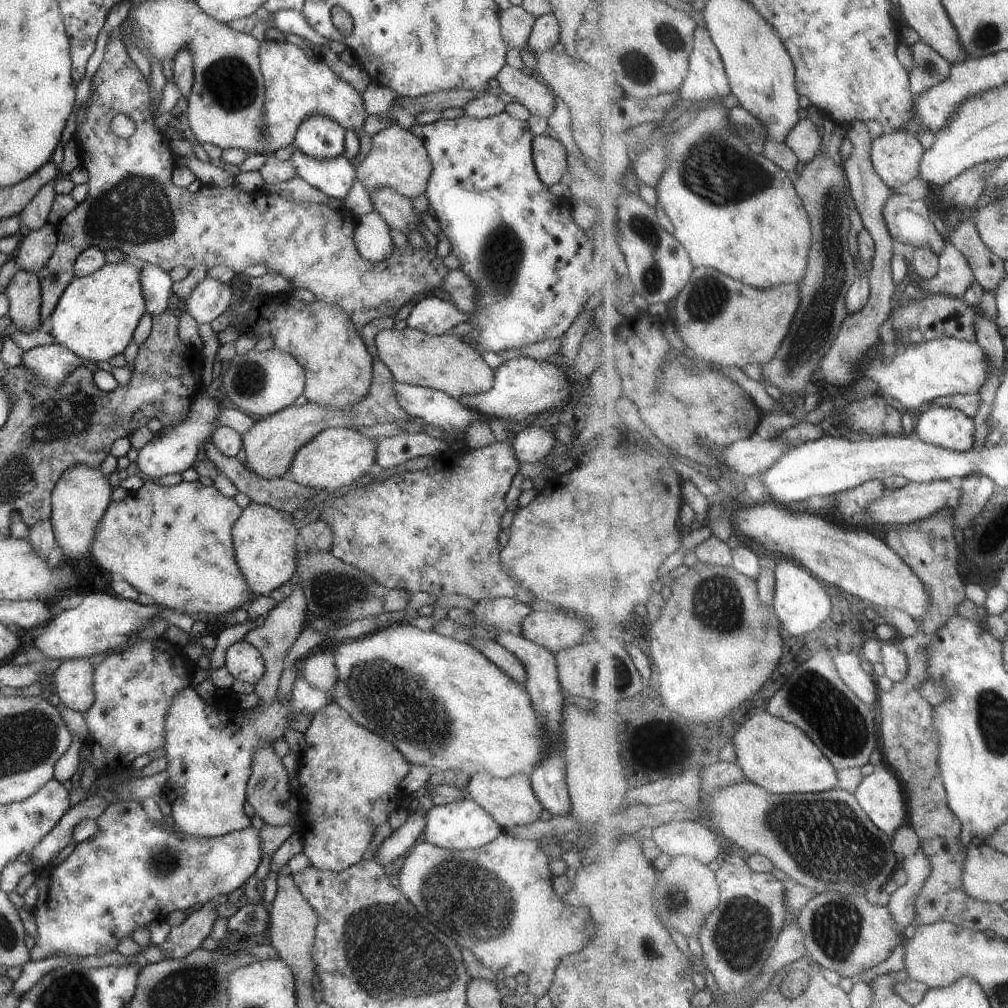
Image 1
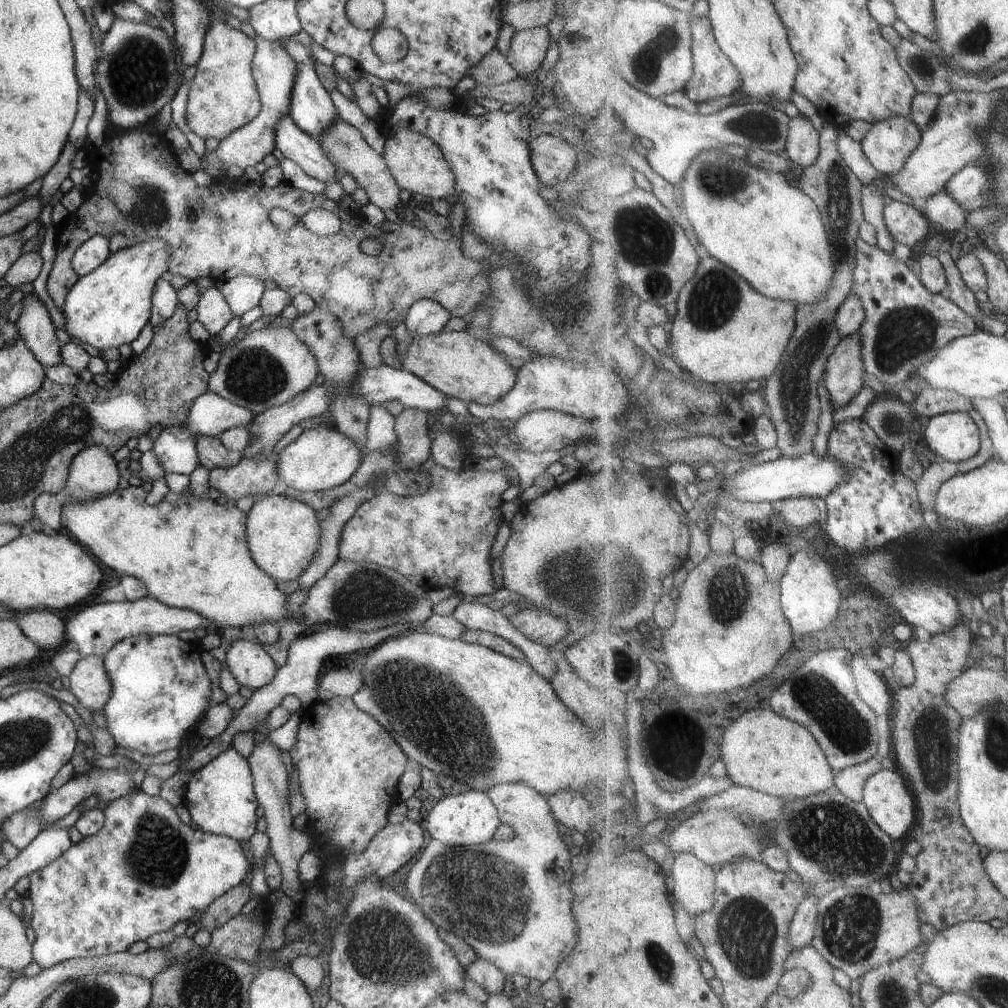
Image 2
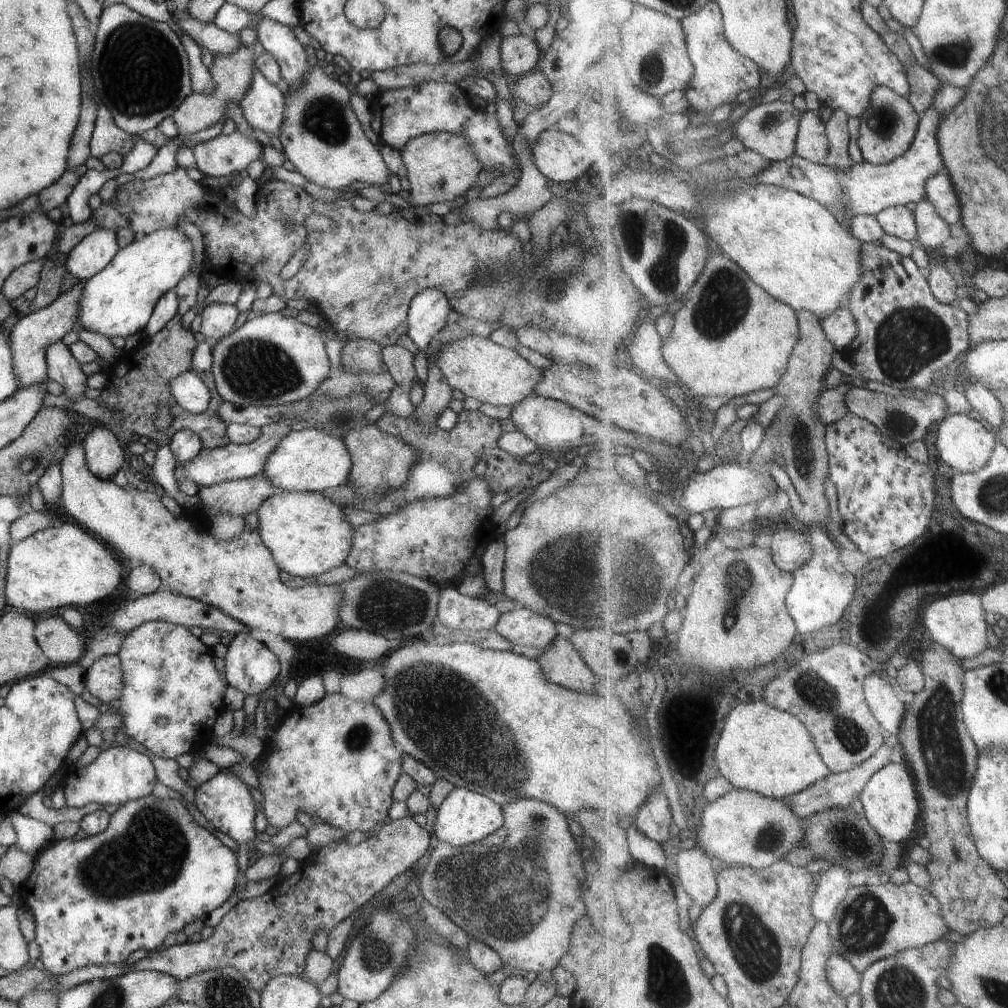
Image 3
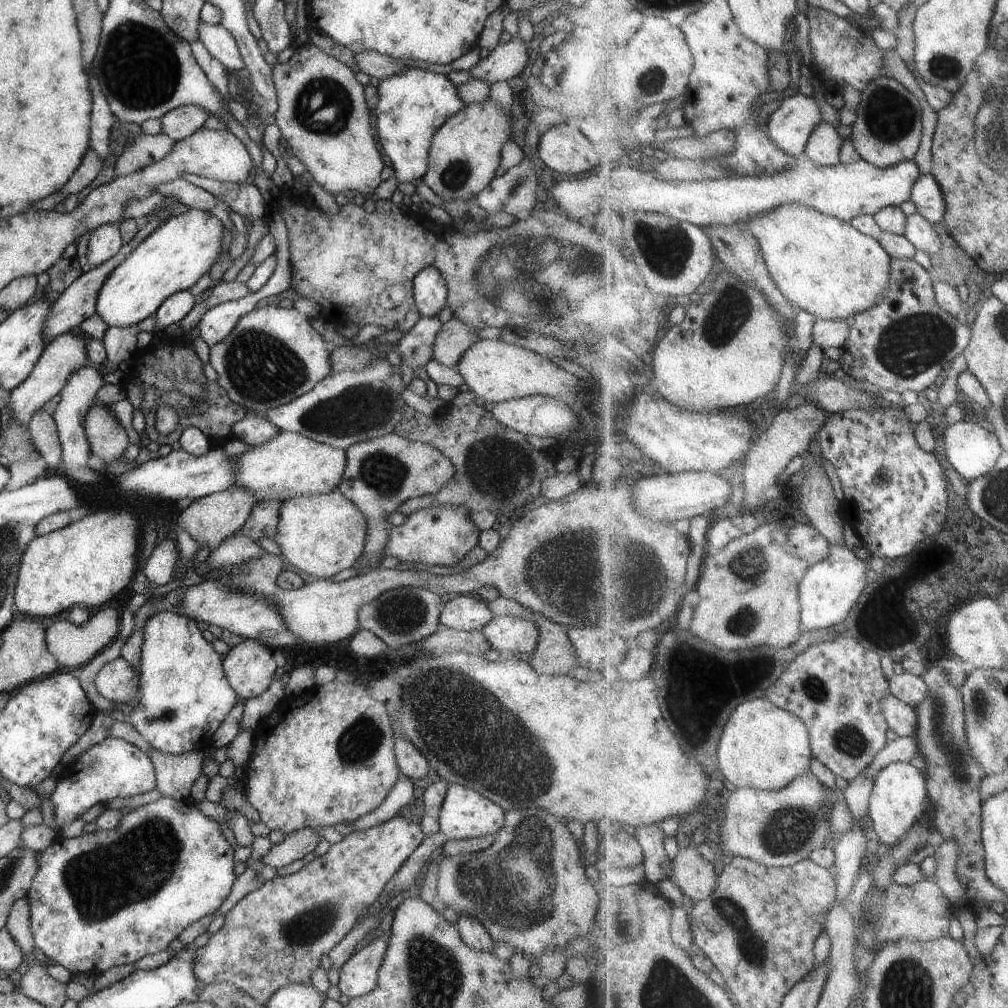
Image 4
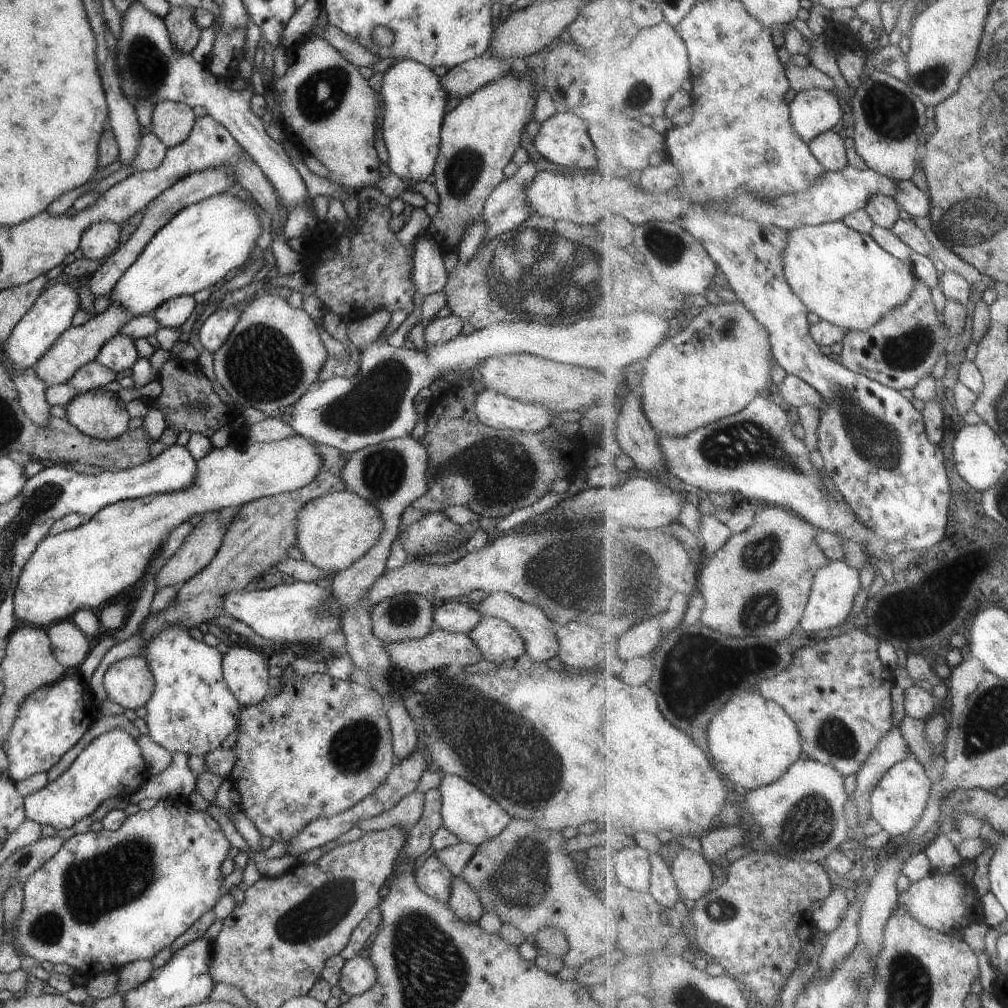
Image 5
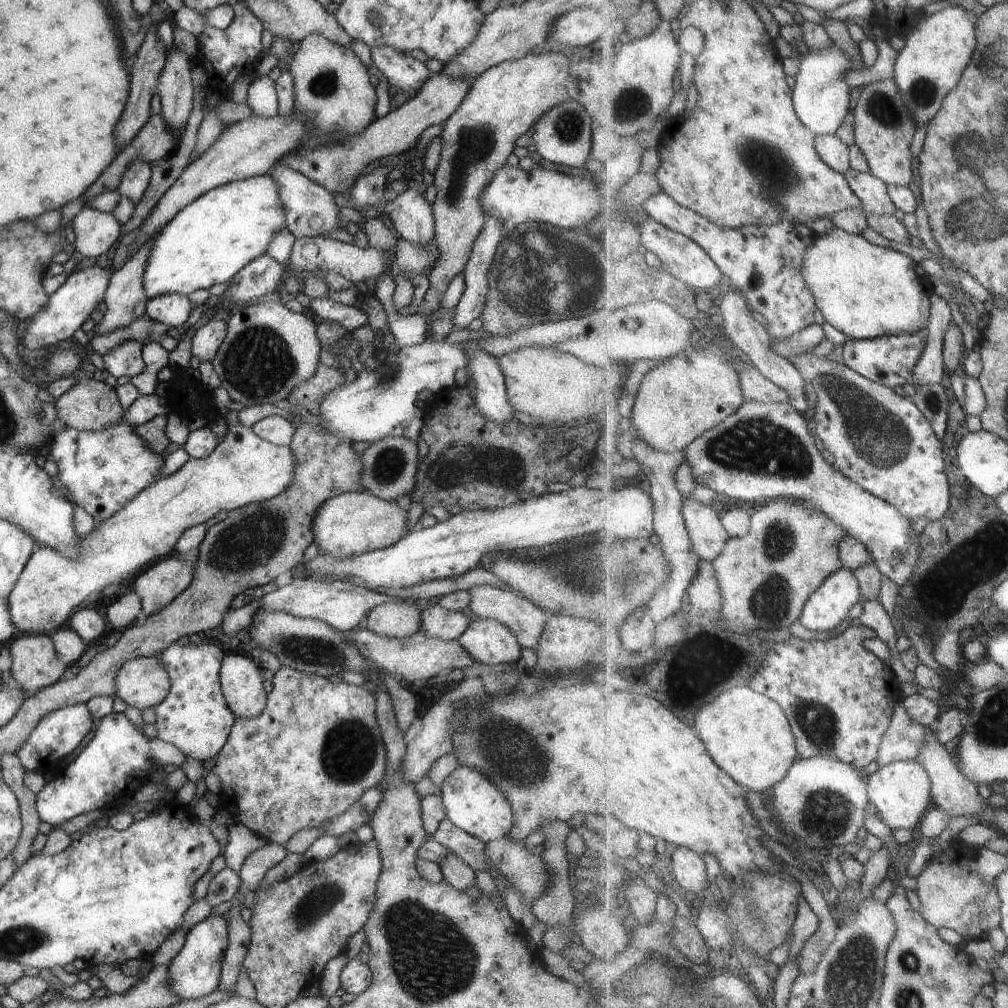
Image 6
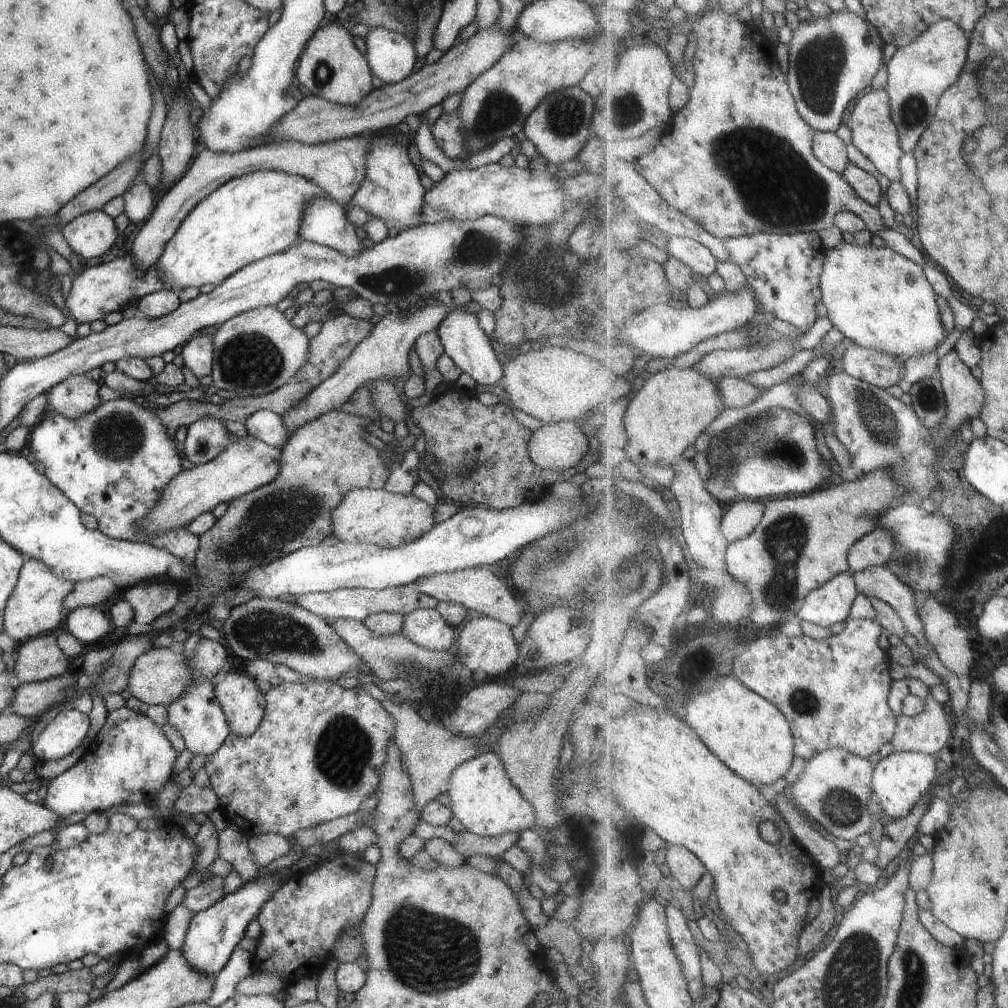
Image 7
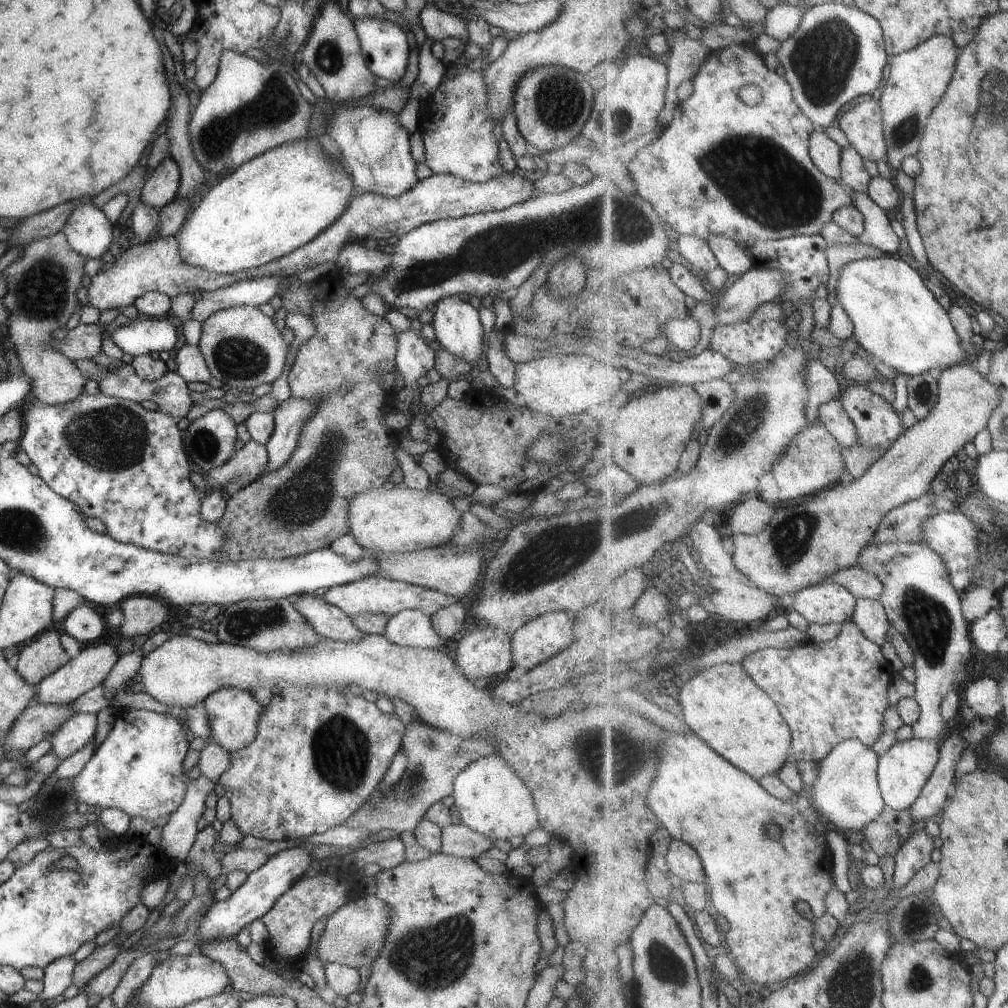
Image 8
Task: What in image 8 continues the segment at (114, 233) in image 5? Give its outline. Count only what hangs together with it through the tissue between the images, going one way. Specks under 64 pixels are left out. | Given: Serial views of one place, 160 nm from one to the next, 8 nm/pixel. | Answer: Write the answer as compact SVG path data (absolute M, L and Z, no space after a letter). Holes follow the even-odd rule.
M90 201L77 205L67 217L61 233L69 246L85 258L100 257L111 245L113 225Z

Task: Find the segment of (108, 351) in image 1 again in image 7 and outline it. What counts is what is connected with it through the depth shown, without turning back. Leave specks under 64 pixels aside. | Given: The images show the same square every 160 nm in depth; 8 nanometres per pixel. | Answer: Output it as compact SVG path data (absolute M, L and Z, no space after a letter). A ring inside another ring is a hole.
M261 169L230 178L202 198L165 243L155 262L160 279L173 285L177 291L188 286L197 288L202 284L216 285L242 266L284 251L289 245L298 242L299 225L306 203L312 198L323 196L324 192L312 180L279 170Z

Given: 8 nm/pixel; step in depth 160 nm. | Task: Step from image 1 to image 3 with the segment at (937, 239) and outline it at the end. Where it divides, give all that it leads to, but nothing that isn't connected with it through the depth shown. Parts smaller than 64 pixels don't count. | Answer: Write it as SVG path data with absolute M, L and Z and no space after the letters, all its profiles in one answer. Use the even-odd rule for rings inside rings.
M904 205L889 207L877 213L876 217L886 233L917 244L919 231L916 218Z

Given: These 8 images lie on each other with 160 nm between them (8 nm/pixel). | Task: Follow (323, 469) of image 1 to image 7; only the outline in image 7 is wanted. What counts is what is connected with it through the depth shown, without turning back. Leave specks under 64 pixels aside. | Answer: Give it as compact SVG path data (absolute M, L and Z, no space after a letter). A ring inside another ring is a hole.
M247 434L229 443L216 457L202 465L181 470L161 491L155 506L136 522L146 537L185 526L198 514L211 511L220 502L229 502L258 486L266 485L279 470L280 449ZM25 559L3 610L3 632L18 643L57 629L61 622L63 597L73 588L71 581L57 578L48 566L35 559Z

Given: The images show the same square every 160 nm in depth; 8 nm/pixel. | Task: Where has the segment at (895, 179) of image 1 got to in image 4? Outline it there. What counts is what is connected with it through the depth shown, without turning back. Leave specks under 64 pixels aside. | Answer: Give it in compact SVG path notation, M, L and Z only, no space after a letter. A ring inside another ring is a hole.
M879 77L862 92L856 121L851 126L851 141L857 152L867 162L880 169L896 167L905 161L913 161L921 146L923 112L917 96L907 90L897 79Z

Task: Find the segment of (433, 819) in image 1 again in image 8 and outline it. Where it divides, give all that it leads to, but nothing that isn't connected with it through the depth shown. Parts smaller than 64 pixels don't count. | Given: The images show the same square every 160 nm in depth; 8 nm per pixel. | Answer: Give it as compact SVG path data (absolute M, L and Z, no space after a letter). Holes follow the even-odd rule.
M487 755L469 763L452 782L452 807L460 823L492 840L525 836L540 826L531 790L499 755Z

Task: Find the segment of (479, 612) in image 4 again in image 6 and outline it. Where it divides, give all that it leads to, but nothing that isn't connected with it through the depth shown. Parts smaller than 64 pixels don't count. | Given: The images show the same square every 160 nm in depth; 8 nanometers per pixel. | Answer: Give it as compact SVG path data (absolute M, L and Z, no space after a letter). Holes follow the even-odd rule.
M438 604L427 606L420 611L420 630L428 637L444 641L456 640L467 628L469 617L457 611L441 608Z

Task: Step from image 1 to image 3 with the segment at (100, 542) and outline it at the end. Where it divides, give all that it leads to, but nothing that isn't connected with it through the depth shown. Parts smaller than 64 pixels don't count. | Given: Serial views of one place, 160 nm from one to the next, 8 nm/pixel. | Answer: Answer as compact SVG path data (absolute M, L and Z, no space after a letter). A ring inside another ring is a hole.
M75 441L66 448L60 460L62 476L60 505L66 520L73 520L88 533L97 537L119 560L130 562L139 560L157 573L160 584L173 594L204 602L214 606L245 625L248 630L264 630L283 636L285 640L313 640L339 630L338 605L342 601L342 590L335 584L307 582L303 587L289 587L280 580L280 572L272 559L269 549L261 540L255 528L244 527L244 531L229 542L218 541L209 532L199 530L201 526L189 521L191 509L182 508L180 518L173 518L150 488L145 491L122 488L110 479L100 479L87 468L84 462L84 448L81 441Z

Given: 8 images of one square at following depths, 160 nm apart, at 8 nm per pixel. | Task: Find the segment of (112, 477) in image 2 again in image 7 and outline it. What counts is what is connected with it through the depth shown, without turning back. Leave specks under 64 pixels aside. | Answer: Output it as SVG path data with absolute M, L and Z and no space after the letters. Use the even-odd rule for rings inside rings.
M69 375L44 391L48 409L70 419L94 409L101 399L97 395L99 382L80 375Z

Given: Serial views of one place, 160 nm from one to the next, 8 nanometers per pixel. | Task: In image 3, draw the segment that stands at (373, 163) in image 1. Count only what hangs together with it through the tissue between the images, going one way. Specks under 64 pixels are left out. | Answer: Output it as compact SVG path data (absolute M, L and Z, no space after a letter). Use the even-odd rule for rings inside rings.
M445 131L427 133L404 143L404 149L398 153L409 182L410 204L423 206L432 202L453 200L473 187L482 166L470 151L465 137Z

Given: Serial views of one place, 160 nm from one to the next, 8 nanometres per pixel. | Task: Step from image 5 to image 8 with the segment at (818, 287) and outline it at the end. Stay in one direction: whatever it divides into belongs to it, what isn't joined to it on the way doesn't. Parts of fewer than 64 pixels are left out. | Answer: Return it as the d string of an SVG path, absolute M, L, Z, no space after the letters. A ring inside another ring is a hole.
M885 254L884 257L881 257L880 259L859 259L857 261L853 261L841 269L841 272L839 272L839 279L836 283L836 294L838 296L837 300L843 305L843 308L846 310L846 313L849 315L850 321L854 325L854 336L857 339L857 342L861 344L862 348L868 351L872 354L873 358L875 358L877 361L882 361L887 366L891 366L891 368L895 368L897 370L897 374L906 374L908 378L916 377L917 375L922 375L925 373L933 373L937 375L938 373L943 372L945 369L952 369L953 367L956 367L957 365L963 365L965 363L970 364L967 362L968 360L968 352L965 350L965 347L962 345L962 340L959 334L957 334L956 327L953 326L952 319L949 316L948 310L940 303L939 299L936 297L936 295L933 294L933 291L926 285L926 279L923 277L923 273L921 270L915 270L913 266L909 266L905 260L900 260L898 258L892 258L891 255Z

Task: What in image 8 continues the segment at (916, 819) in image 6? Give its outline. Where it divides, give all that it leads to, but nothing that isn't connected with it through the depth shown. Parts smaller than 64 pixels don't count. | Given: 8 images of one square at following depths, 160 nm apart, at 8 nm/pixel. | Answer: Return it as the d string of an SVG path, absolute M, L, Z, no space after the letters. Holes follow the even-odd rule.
M912 737L897 741L880 756L878 781L886 806L896 811L911 810L940 761L940 745L941 742Z

